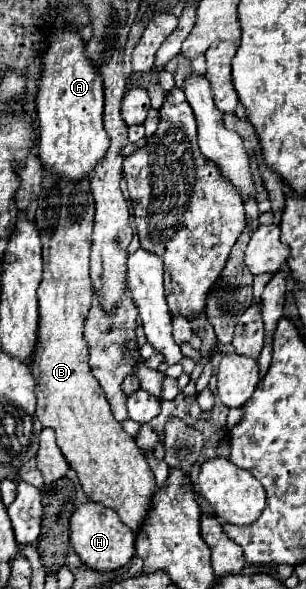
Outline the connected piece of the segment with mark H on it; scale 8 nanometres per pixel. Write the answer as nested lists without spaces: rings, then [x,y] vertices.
[[[89,501],[81,505],[71,515],[69,531],[71,531],[71,545],[75,547],[81,561],[93,571],[99,571],[99,573],[117,571],[125,567],[135,555],[135,533],[125,523],[121,523],[119,515],[113,509],[107,509],[99,503]]]

